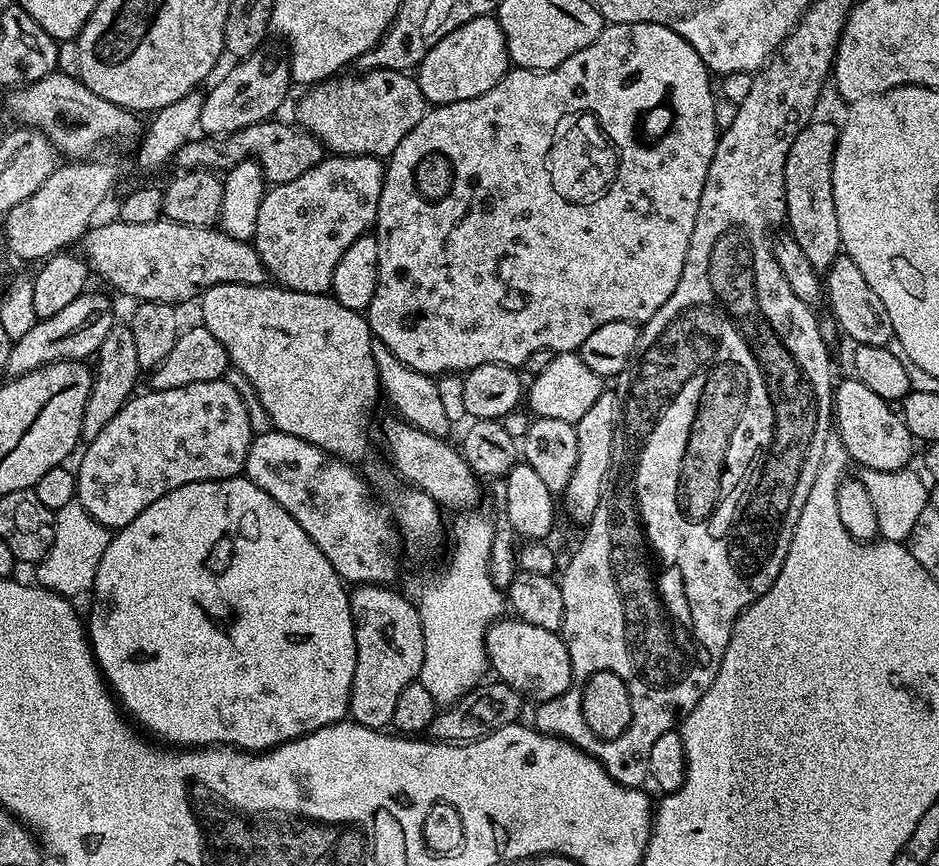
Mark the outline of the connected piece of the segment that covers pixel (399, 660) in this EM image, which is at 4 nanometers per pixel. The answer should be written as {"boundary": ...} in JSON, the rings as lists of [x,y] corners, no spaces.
{"boundary":[[[357,584],[348,601],[356,627],[356,665],[348,710],[355,723],[387,729],[394,718],[398,694],[419,677],[424,657],[420,609],[397,589],[382,584]]]}

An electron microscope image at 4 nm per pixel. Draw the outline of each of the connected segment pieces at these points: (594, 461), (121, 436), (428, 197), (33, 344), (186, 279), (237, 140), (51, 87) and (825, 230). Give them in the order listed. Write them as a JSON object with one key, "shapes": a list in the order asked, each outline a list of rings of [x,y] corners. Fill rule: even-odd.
{"shapes":[[[[605,390],[600,393],[598,402],[594,402],[594,406],[590,406],[590,410],[586,410],[586,414],[582,414],[582,418],[574,425],[578,438],[578,462],[574,466],[574,474],[570,482],[564,487],[562,499],[564,499],[565,506],[568,507],[569,514],[580,523],[580,526],[587,525],[592,519],[594,510],[598,510],[598,502],[604,495],[605,484],[612,471],[612,444],[615,442],[616,426],[620,422],[621,403],[622,396],[619,391],[616,393]]],[[[221,378],[194,382],[174,390],[141,391],[106,422],[98,438],[87,441],[88,449],[80,460],[80,468],[75,469],[76,499],[96,521],[109,530],[119,530],[134,522],[150,502],[158,502],[162,494],[170,494],[170,490],[178,490],[178,486],[203,480],[225,480],[243,473],[254,435],[252,416],[239,390],[226,381]]],[[[626,22],[625,24],[605,23],[604,29],[578,54],[570,54],[566,62],[554,66],[550,70],[530,70],[529,68],[513,67],[500,81],[486,94],[478,98],[466,98],[462,102],[450,102],[429,107],[425,111],[422,122],[398,142],[391,156],[387,157],[384,169],[384,185],[382,186],[382,198],[378,202],[378,214],[374,225],[374,235],[378,242],[378,286],[374,290],[374,298],[366,310],[368,325],[372,328],[372,335],[379,343],[384,344],[393,354],[408,368],[415,372],[423,372],[425,376],[439,377],[439,372],[457,372],[463,374],[483,364],[511,364],[521,366],[531,358],[535,352],[548,352],[559,354],[562,352],[576,352],[598,330],[598,326],[606,326],[606,322],[618,322],[619,320],[631,320],[633,322],[646,322],[674,294],[674,286],[678,286],[678,278],[682,278],[682,266],[686,262],[686,254],[690,246],[690,234],[694,234],[694,222],[698,218],[698,202],[702,202],[702,190],[706,186],[706,176],[710,174],[710,162],[714,158],[716,141],[718,139],[718,127],[716,128],[716,96],[712,93],[712,80],[708,67],[702,62],[698,50],[686,42],[674,30],[666,26],[658,26],[650,22]]],[[[85,290],[70,306],[65,306],[54,318],[39,319],[18,341],[12,341],[10,358],[6,362],[9,377],[30,374],[59,360],[83,360],[95,357],[108,331],[114,326],[112,304],[100,292]]],[[[161,218],[142,225],[127,224],[126,221],[117,219],[116,224],[100,224],[88,229],[83,237],[83,255],[86,257],[88,267],[96,272],[102,279],[121,288],[128,296],[133,296],[133,301],[143,302],[153,300],[163,304],[181,306],[187,300],[195,301],[198,294],[204,289],[212,288],[215,284],[254,284],[264,286],[269,283],[270,277],[266,266],[255,243],[239,240],[227,236],[219,227],[186,226],[167,218]]],[[[280,118],[264,120],[254,126],[246,126],[229,136],[204,136],[193,138],[177,150],[174,164],[180,170],[195,170],[207,168],[209,170],[227,170],[243,160],[258,158],[264,169],[264,179],[269,185],[294,182],[294,178],[306,174],[318,162],[322,162],[326,149],[320,139],[313,132],[307,132],[295,123],[283,124]],[[200,139],[200,140],[199,140]],[[221,168],[221,169],[220,169]]],[[[63,70],[51,72],[46,78],[42,78],[33,84],[25,84],[15,90],[9,91],[8,108],[17,116],[21,125],[29,128],[37,128],[44,134],[44,137],[55,146],[61,157],[72,162],[87,160],[103,146],[107,140],[128,140],[131,136],[139,137],[142,132],[137,113],[128,111],[127,108],[106,102],[98,94],[94,94],[87,88],[83,80],[75,75],[67,76]]],[[[813,119],[811,124],[807,124],[798,138],[794,138],[794,146],[790,146],[784,171],[784,208],[788,220],[787,231],[795,238],[802,254],[810,258],[810,266],[824,274],[841,255],[842,249],[832,189],[832,163],[838,128],[830,121],[820,119]]]]}

